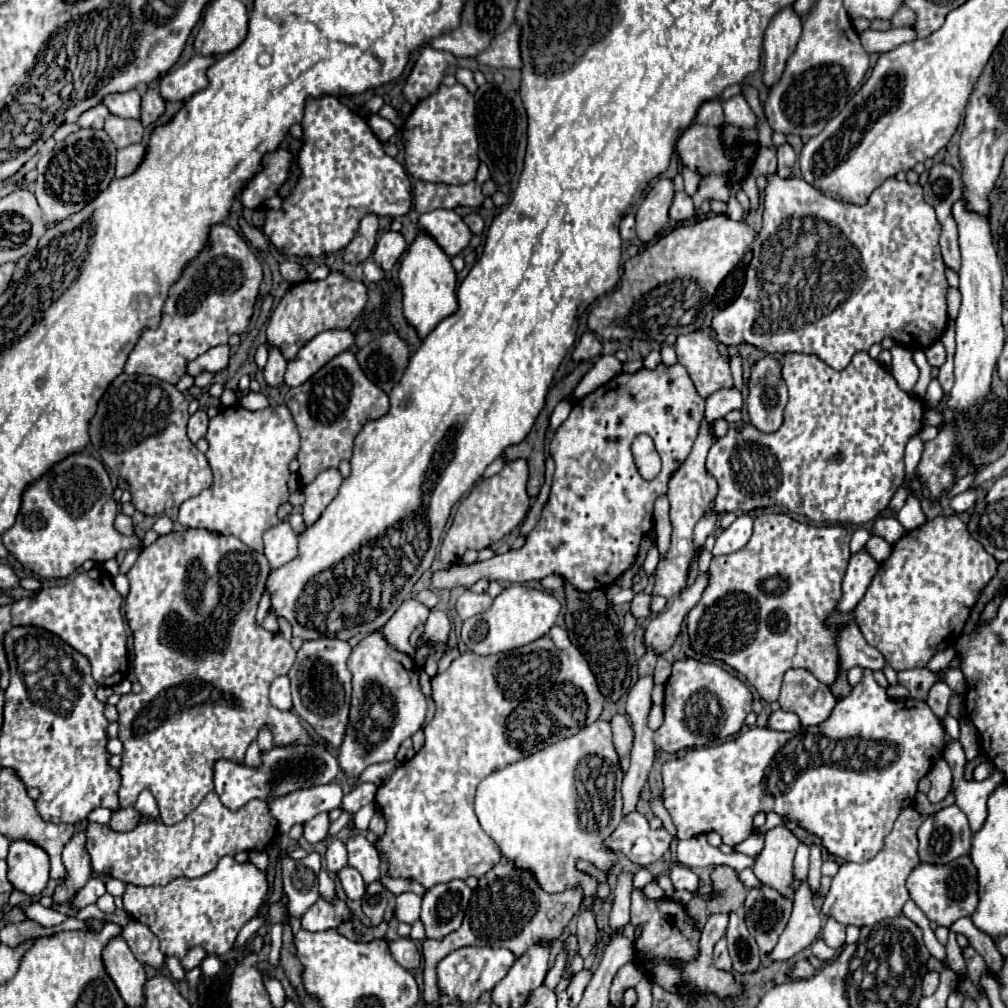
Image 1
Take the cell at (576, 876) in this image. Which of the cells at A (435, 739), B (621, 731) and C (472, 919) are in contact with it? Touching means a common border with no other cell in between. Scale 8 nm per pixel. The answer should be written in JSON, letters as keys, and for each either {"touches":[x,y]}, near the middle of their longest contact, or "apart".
{"A":{"touches":[510,764]},"B":{"touches":[614,746]},"C":{"touches":[543,888]}}

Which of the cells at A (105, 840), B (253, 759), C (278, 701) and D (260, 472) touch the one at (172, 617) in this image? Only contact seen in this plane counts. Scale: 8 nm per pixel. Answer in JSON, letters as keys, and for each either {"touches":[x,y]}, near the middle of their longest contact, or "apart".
{"A":{"touches":[187,813]},"B":{"touches":[246,750]},"C":{"touches":[268,695]},"D":{"touches":[226,535]}}

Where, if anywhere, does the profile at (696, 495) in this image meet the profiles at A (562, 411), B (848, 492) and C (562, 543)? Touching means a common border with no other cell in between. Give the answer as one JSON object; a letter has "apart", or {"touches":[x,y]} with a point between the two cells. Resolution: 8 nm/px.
{"A":"apart","B":{"touches":[711,501]},"C":{"touches":[687,455]}}

